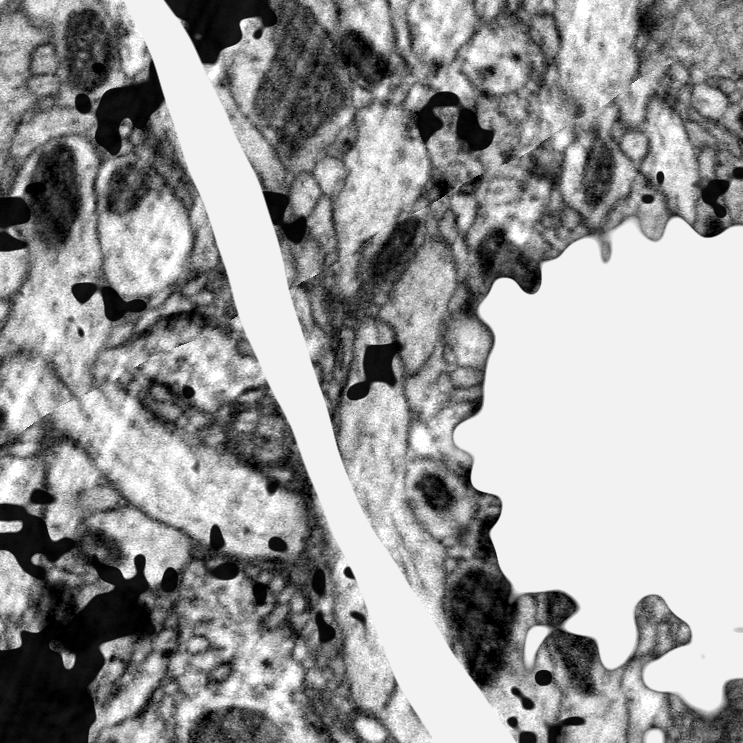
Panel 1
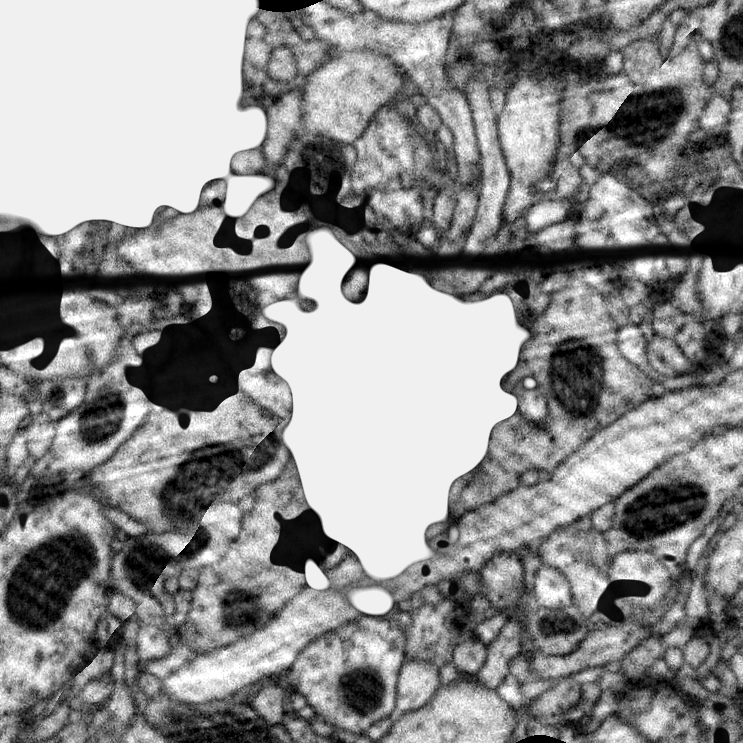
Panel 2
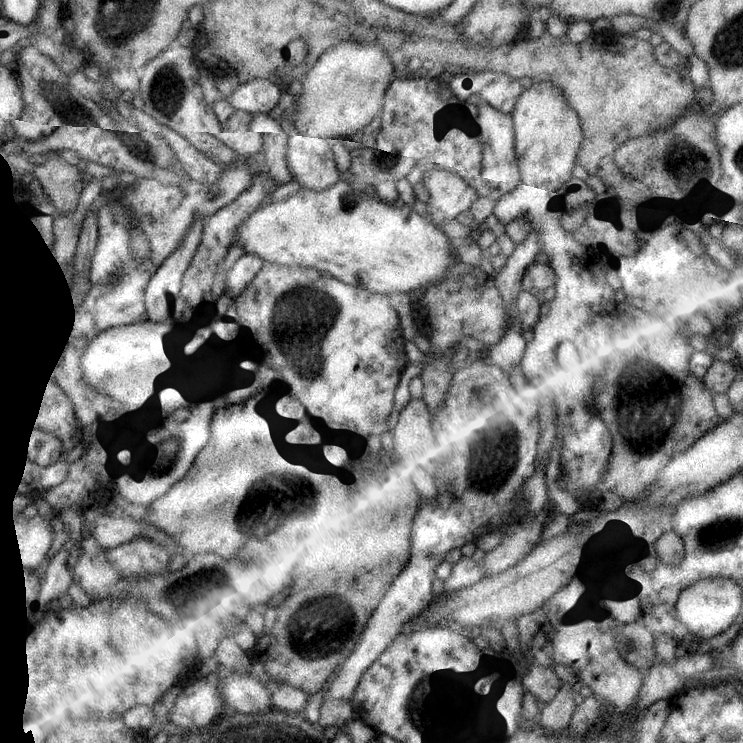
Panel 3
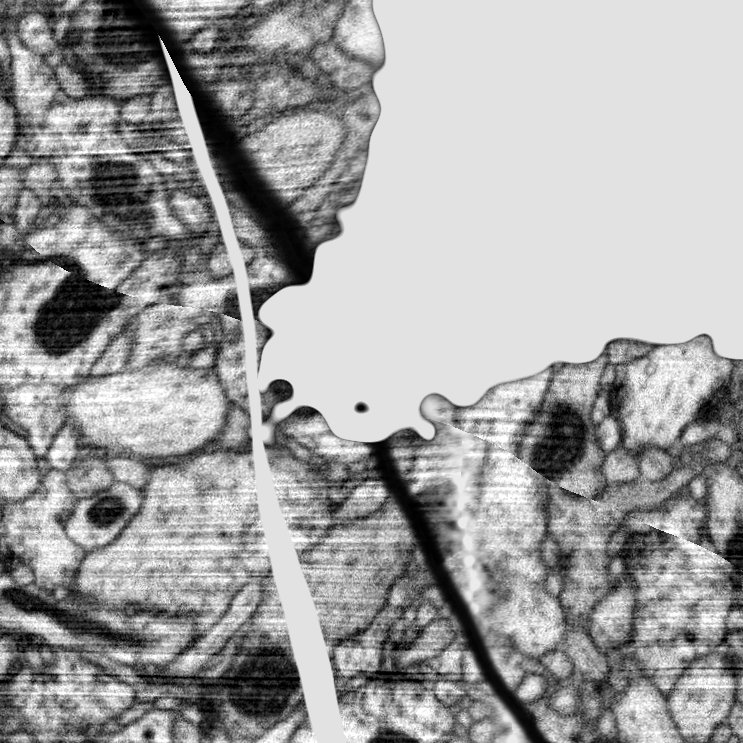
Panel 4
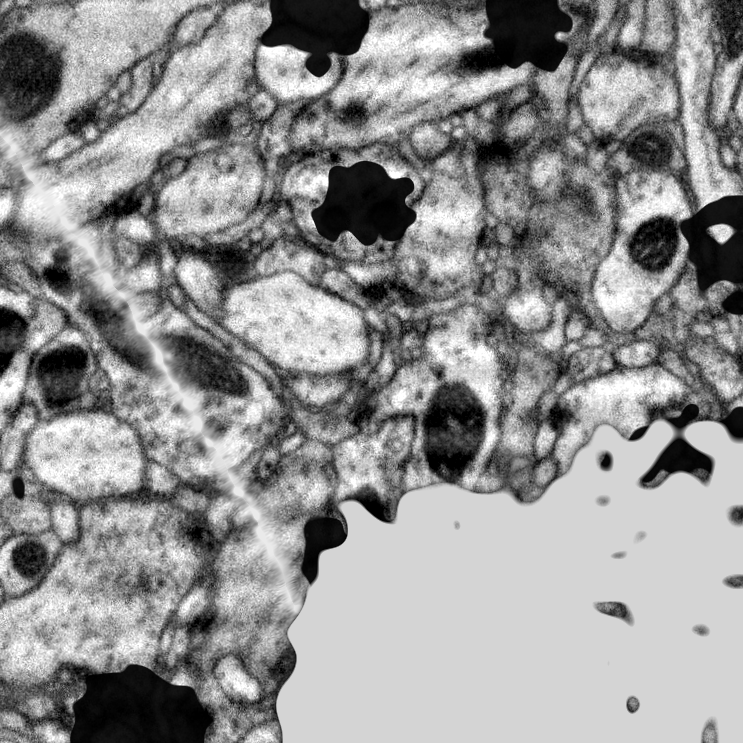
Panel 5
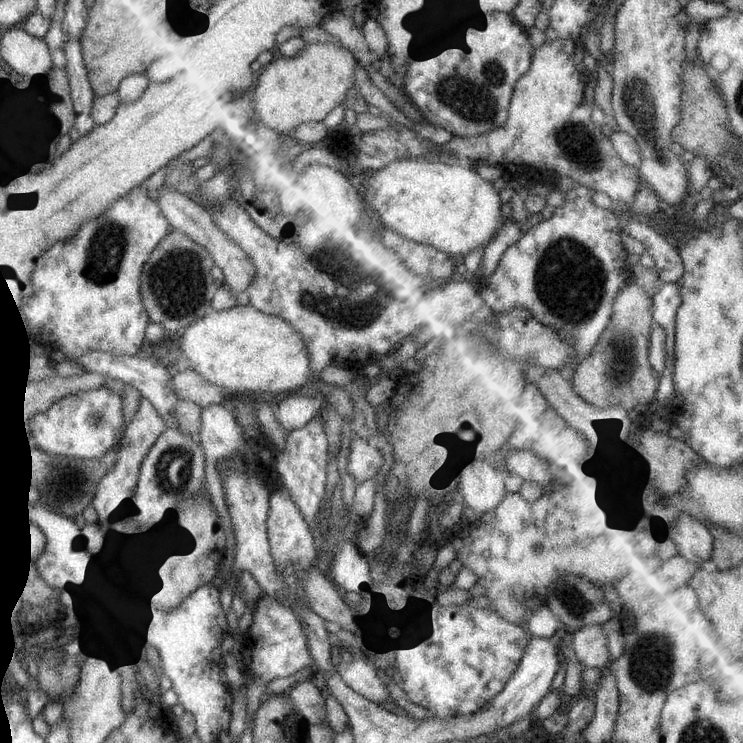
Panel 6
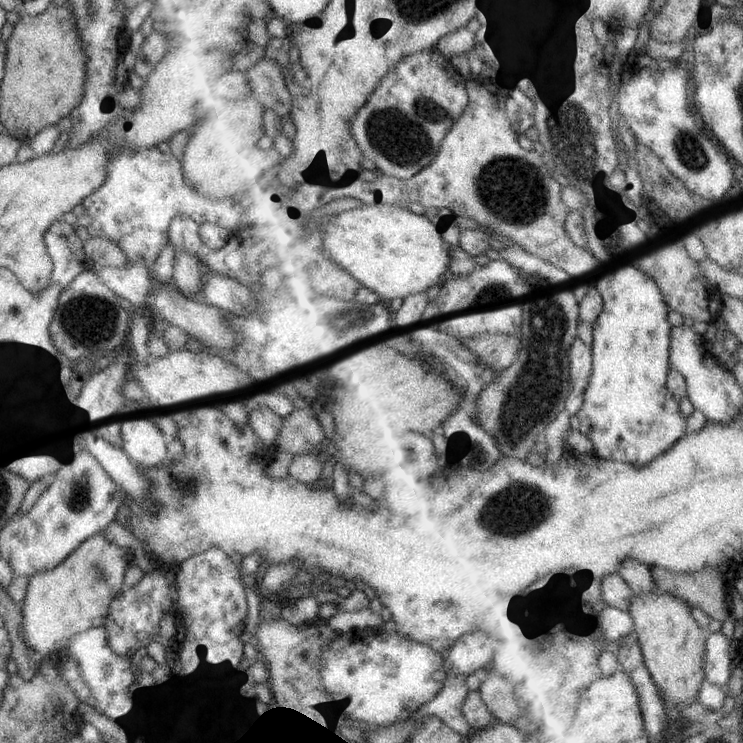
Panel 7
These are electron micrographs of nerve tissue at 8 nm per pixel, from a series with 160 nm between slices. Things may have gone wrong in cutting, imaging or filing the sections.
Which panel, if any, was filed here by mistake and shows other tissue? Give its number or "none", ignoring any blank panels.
1

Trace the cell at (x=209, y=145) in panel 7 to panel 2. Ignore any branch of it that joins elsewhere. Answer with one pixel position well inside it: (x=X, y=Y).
(x=337, y=101)

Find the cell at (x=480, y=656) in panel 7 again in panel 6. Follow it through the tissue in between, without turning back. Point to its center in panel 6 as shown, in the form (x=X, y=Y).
(x=380, y=736)

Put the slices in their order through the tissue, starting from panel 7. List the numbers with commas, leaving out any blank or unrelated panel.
7, 6, 5, 4, 3, 2

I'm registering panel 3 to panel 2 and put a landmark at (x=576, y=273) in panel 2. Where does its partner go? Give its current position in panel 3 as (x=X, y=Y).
(x=620, y=322)

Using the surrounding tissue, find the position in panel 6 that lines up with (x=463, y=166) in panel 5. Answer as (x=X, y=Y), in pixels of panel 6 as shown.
(x=562, y=27)

